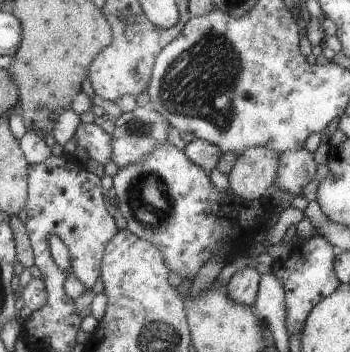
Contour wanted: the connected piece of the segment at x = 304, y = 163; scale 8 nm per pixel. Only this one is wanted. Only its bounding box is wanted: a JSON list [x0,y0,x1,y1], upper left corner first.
[273,148,316,197]

